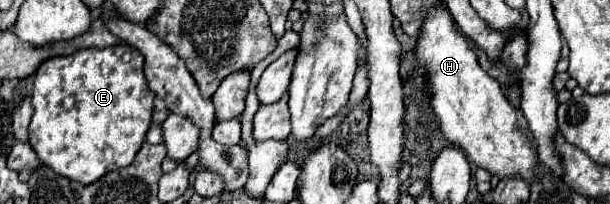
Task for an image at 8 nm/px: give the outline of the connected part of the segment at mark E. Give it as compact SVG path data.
M131 45L81 49L71 55L51 57L43 61L35 73L31 95L31 147L35 149L39 161L51 167L55 173L83 185L93 183L111 171L127 167L145 141L153 113L155 95L147 87L143 63L143 55Z

